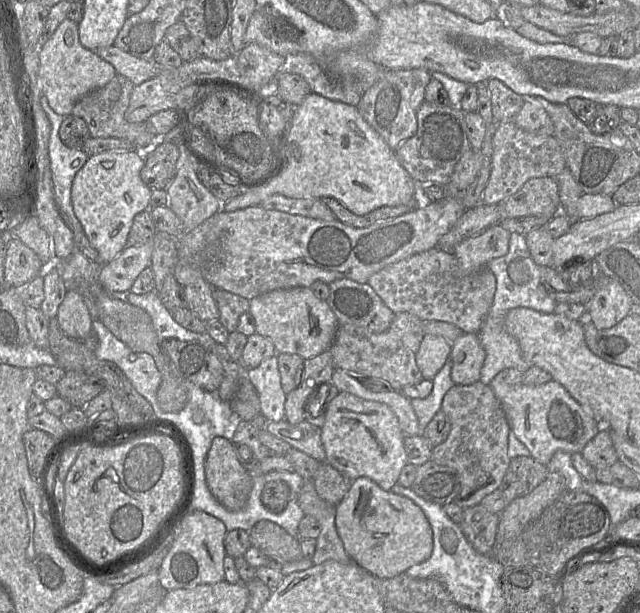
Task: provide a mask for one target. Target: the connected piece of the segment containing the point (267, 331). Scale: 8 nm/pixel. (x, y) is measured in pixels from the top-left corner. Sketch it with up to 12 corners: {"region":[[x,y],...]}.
{"region":[[310,287],[249,301],[277,354],[327,351],[339,322]]}

